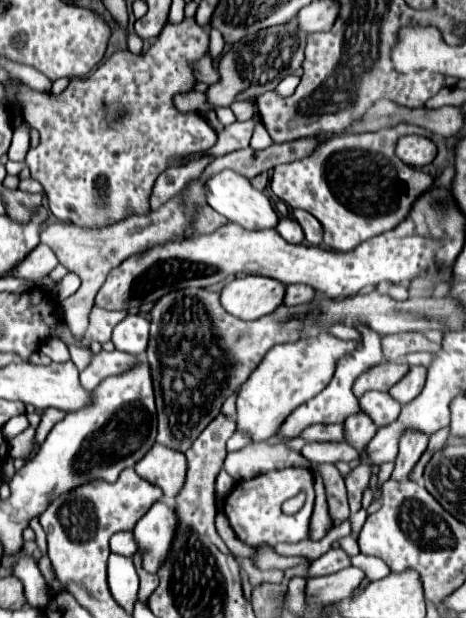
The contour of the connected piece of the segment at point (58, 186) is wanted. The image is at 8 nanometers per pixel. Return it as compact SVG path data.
M184 19L178 25L166 25L158 41L142 55L130 51L114 53L88 79L72 79L60 97L38 93L26 85L20 87L24 119L40 131L40 145L30 149L26 163L32 177L46 189L48 207L56 219L70 221L82 227L106 227L132 213L150 211L148 197L156 177L168 167L172 157L206 151L216 143L214 129L198 113L180 113L172 97L188 91L194 85L190 63L208 51L208 31L198 27L194 19Z

